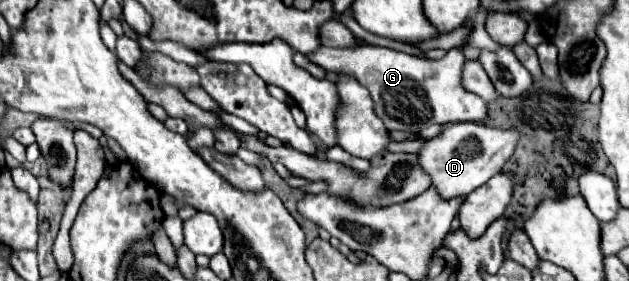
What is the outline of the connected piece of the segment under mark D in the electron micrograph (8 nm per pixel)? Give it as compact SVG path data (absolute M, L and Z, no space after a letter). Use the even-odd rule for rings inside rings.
M458 122L444 126L444 132L428 140L418 152L418 166L424 168L424 172L430 176L432 188L440 194L440 198L464 198L472 190L486 184L492 176L496 176L506 160L512 156L518 142L516 130L500 130L500 128L488 128L484 124L474 122Z

